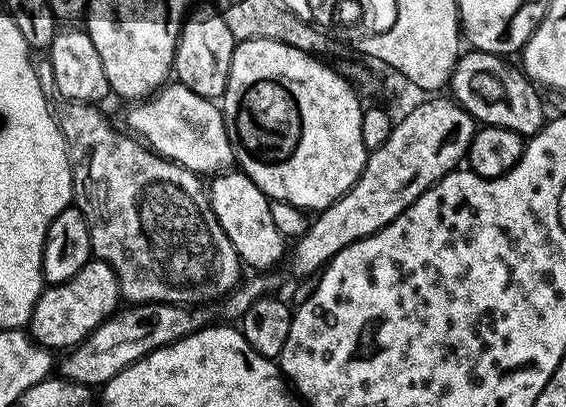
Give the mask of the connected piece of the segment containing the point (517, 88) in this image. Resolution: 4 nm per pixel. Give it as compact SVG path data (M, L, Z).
M470 49L460 55L451 75L448 89L452 99L484 127L513 130L524 138L536 135L543 127L544 101L535 92L536 85L520 67L515 67L504 57Z

